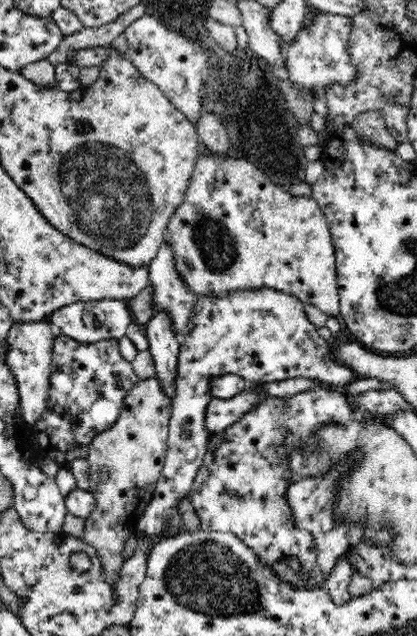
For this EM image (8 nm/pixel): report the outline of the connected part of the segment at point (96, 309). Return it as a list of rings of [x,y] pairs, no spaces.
[[[101,299],[101,301],[89,301],[89,303],[75,303],[63,309],[57,309],[51,315],[51,325],[59,335],[65,335],[69,339],[75,339],[77,343],[99,343],[105,339],[119,339],[123,341],[127,335],[129,325],[135,323],[133,313],[129,311],[129,301],[123,299]]]

